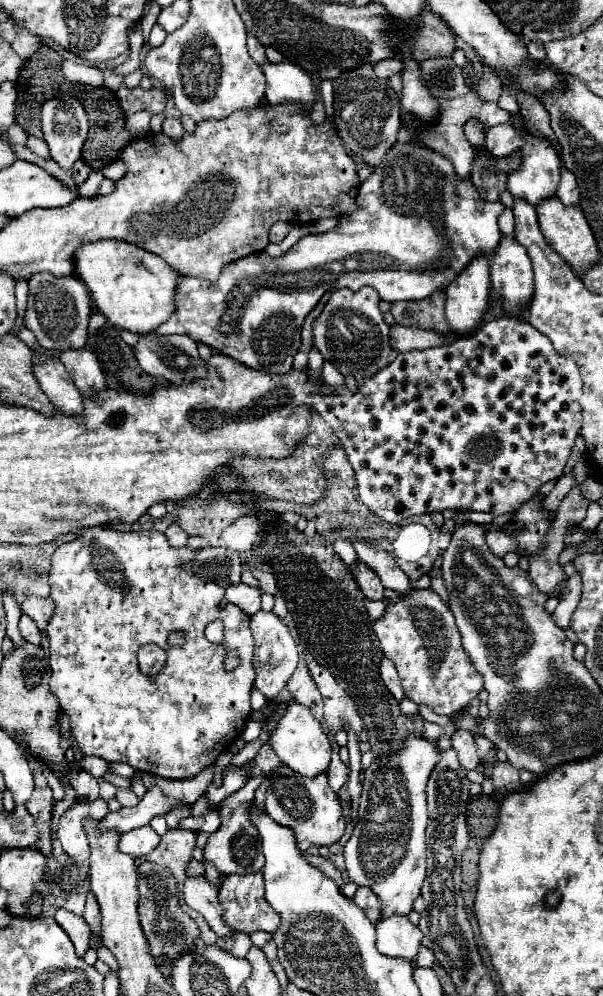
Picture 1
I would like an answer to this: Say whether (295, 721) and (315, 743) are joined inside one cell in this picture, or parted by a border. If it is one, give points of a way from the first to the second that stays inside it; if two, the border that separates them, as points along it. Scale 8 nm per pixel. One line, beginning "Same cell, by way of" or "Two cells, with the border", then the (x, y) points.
Same cell, by way of (307, 734)

